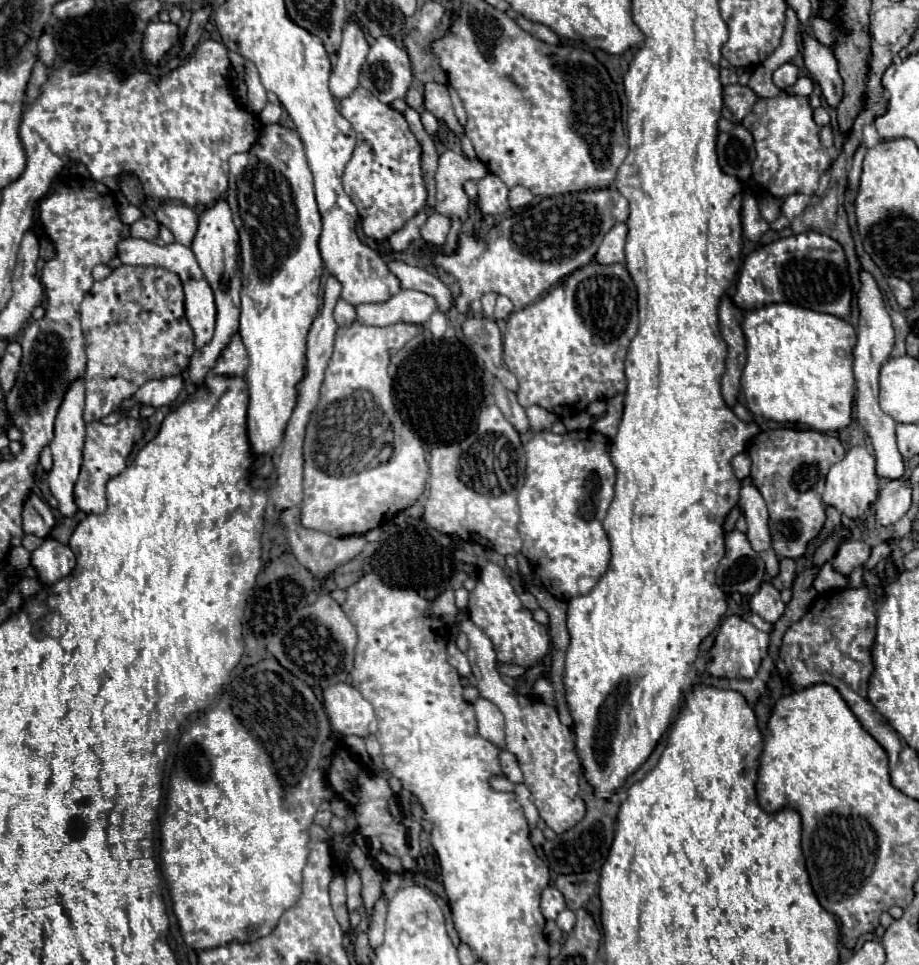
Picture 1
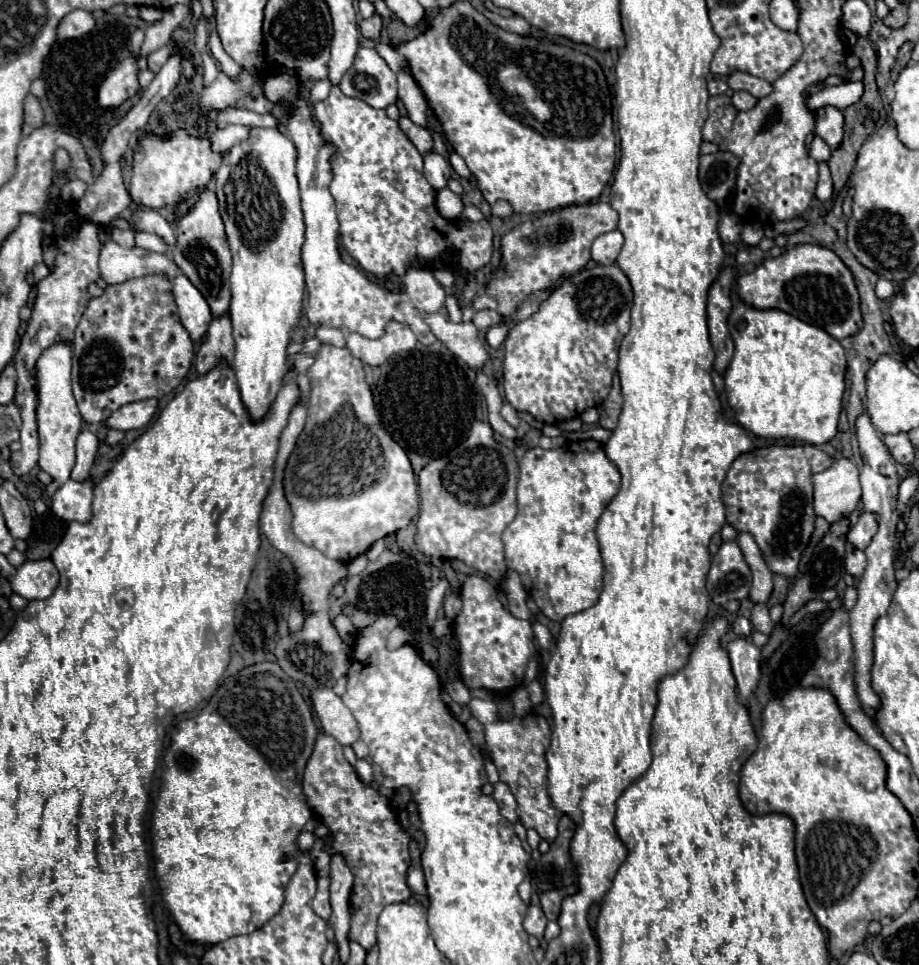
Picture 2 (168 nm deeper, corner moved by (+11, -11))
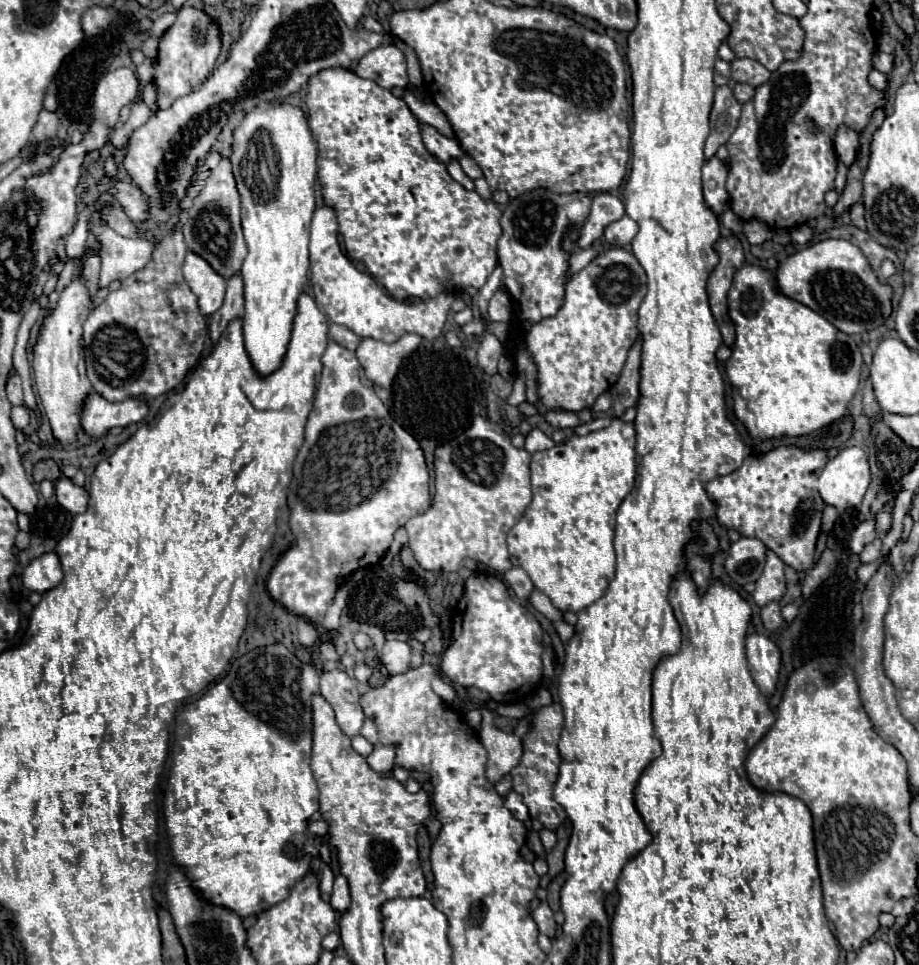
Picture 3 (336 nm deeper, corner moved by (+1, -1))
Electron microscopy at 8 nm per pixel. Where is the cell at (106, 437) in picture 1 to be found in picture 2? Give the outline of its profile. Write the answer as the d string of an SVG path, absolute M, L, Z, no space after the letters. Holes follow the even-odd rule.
M70 479L52 495L50 509L64 521L88 523L88 519L92 517L92 491L94 483L90 479Z

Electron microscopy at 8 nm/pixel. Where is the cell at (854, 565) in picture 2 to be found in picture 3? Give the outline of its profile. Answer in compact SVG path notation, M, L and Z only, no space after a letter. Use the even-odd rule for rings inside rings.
M874 539L872 543L868 543L868 545L862 549L862 553L860 553L860 561L862 561L862 563L872 563L872 561L876 561L878 555L880 555L880 545L882 545L880 539Z

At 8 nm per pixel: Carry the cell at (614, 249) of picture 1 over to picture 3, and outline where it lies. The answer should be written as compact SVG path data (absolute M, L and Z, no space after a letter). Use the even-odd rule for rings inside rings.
M624 215L622 219L610 223L604 229L604 241L608 247L628 247L636 233L638 233L638 223L632 221L628 215Z

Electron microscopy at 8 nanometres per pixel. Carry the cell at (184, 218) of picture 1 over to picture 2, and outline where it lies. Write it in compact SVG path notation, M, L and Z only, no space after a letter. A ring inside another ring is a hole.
M138 209L134 213L132 223L134 223L134 227L138 231L146 231L146 233L154 233L154 235L162 237L168 247L176 245L174 225L168 219L164 219L158 211L154 211L154 209Z

